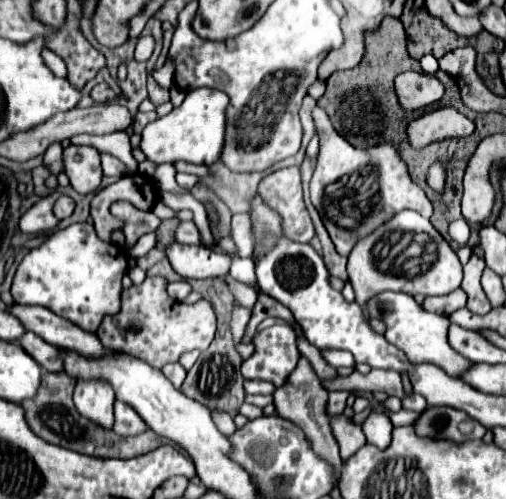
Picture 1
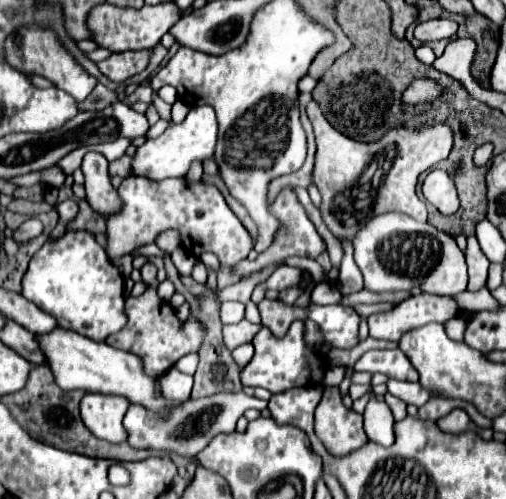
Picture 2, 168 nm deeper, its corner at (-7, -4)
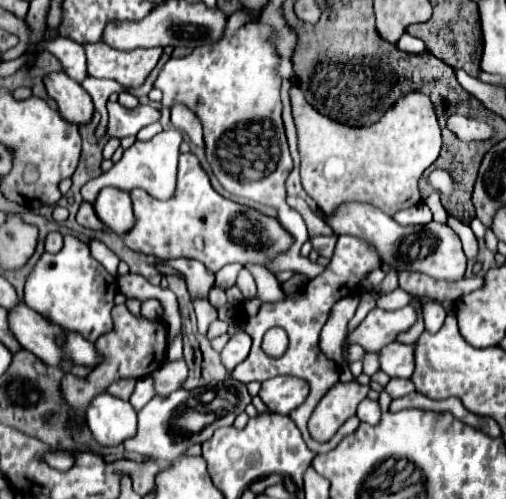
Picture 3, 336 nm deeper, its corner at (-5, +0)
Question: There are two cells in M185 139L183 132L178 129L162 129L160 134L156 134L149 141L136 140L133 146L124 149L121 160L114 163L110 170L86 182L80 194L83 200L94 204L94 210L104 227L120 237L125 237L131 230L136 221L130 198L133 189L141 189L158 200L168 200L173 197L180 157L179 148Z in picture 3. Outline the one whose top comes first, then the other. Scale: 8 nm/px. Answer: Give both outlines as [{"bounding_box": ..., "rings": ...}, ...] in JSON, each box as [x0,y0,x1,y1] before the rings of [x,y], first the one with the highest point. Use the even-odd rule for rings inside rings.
[{"bounding_box":[81,129,185,204],"rings":[[[178,129],[164,130],[156,134],[149,141],[136,140],[133,146],[124,149],[119,162],[114,163],[110,170],[102,173],[97,178],[92,178],[81,188],[83,200],[94,204],[100,190],[113,187],[124,190],[127,193],[133,189],[141,189],[153,198],[168,200],[173,197],[176,189],[176,174],[178,173],[178,158],[180,157],[180,145],[185,141],[185,135]]]},{"bounding_box":[94,187,135,237],"rings":[[[113,187],[103,188],[94,202],[94,208],[104,227],[120,237],[125,237],[135,224],[132,199],[130,193],[124,190]]]}]

